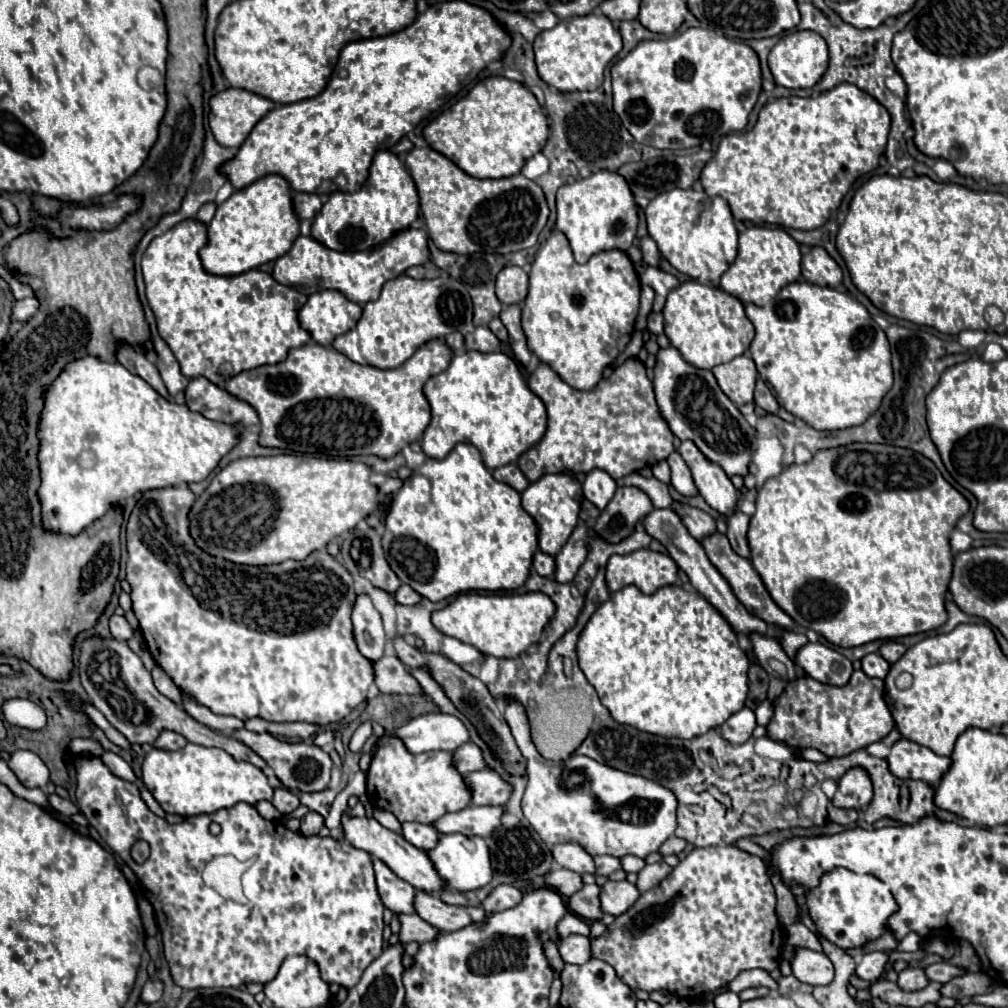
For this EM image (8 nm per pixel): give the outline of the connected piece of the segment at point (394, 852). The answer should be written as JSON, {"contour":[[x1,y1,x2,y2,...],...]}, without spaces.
{"contour":[[344,810,344,812,342,812,342,830,344,830,346,840,348,840,352,846,366,850,366,852,368,852,370,856,374,856,374,858,380,858,398,878,406,880,406,882,412,884,416,890,434,892,434,890,442,890,442,888,444,888,444,882,440,880,440,876,438,876,438,872,434,870,434,866,432,866,432,862,428,860,428,856,426,856,422,850,414,848,410,842,406,842,400,834,396,834,396,832,392,832,392,830,380,826,380,822,376,822,374,818,368,818,368,816,356,818,356,816,352,816,348,810]]}

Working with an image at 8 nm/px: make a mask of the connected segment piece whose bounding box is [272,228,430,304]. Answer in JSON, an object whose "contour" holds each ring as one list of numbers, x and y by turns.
{"contour":[[406,228,398,232,394,238,390,238,388,242,364,252,336,252,316,242,312,236,298,236,292,248,276,260,272,278,284,286,300,290,306,296,318,292,320,288,328,288,328,290,342,292,348,300,356,304,366,304,380,296,382,284,386,280,398,278,410,266,420,266,428,262,428,258,430,258,428,236,424,230,416,230,416,228]]}

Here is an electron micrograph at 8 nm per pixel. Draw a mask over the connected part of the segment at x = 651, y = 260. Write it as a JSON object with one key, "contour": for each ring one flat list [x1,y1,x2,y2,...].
{"contour":[[644,236,638,240,638,248,642,250,642,258,646,264,650,266,658,266,658,260,660,260,660,252,656,248,656,242,650,238,650,236]]}

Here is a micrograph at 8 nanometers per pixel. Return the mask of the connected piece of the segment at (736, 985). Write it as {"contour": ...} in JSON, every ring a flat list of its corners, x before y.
{"contour":[[744,970,744,974,738,974,732,982,728,982,726,990,730,992,742,992,746,988,754,986,766,986,766,988,778,988,778,984,768,976,766,970]]}

